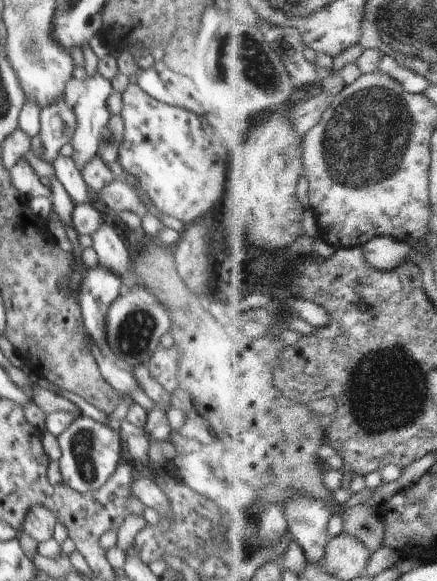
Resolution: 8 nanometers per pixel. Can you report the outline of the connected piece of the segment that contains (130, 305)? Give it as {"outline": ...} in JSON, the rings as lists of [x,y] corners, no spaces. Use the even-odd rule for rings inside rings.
{"outline":[[[136,285],[126,295],[120,295],[106,313],[106,343],[109,354],[130,367],[147,365],[154,350],[160,345],[162,335],[170,331],[171,325],[168,308],[151,290]]]}

